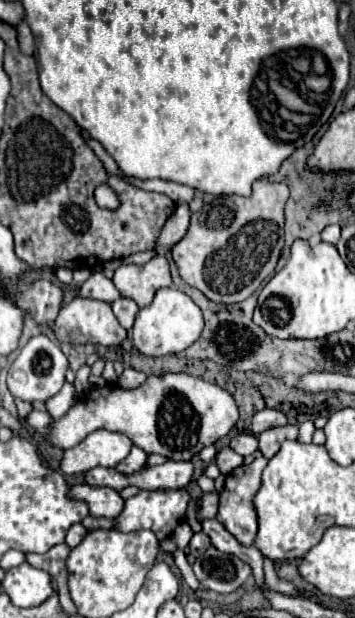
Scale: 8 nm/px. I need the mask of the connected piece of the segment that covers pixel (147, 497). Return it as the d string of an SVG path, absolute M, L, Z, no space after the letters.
M142 490L126 500L124 510L116 518L116 530L134 532L148 528L158 540L164 540L184 520L188 500L190 494L186 490Z

